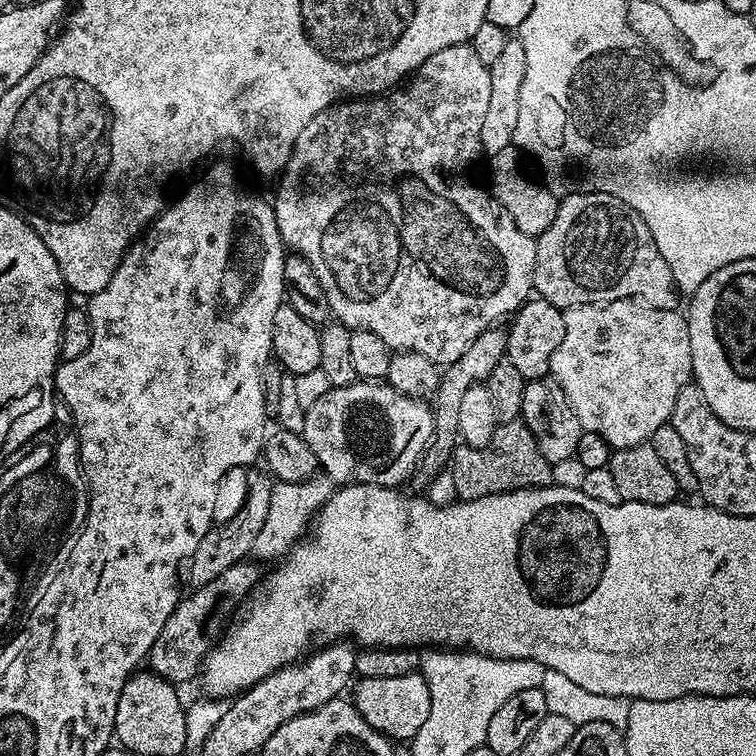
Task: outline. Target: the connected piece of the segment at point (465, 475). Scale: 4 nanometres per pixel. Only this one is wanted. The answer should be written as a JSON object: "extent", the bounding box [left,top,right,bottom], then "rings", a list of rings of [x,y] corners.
{"extent":[450,419,553,500],"rings":[[[523,419],[497,423],[490,442],[483,448],[460,446],[450,457],[452,484],[461,500],[477,500],[493,492],[510,492],[514,488],[541,488],[553,483],[551,462],[544,457],[536,436]]]}

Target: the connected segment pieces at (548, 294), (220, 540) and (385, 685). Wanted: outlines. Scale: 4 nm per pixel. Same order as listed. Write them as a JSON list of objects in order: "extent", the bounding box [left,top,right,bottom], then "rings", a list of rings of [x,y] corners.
[{"extent":[534,190,682,311],"rings":[[[572,190],[568,197],[561,199],[556,206],[556,217],[554,222],[547,228],[544,233],[536,240],[536,275],[534,277],[534,288],[538,293],[539,299],[548,300],[555,308],[561,310],[573,308],[579,304],[609,304],[615,300],[639,300],[648,304],[651,308],[658,310],[677,311],[676,303],[682,299],[674,282],[674,274],[670,274],[670,266],[666,266],[666,258],[658,250],[646,222],[636,211],[626,202],[622,202],[617,196],[611,196],[609,192],[598,192],[595,190]]]},{"extent":[187,470,273,589],"rings":[[[261,470],[249,474],[248,493],[244,496],[244,505],[221,528],[219,525],[215,530],[208,532],[206,538],[202,538],[198,550],[187,565],[188,580],[192,583],[193,589],[201,588],[206,582],[218,578],[222,570],[247,561],[252,556],[255,536],[266,526],[267,516],[270,514],[273,485],[273,477],[267,471]]]},{"extent":[355,671,430,742],"rings":[[[419,671],[402,678],[360,678],[355,681],[357,712],[375,732],[380,732],[393,741],[411,742],[430,715],[430,686]]]}]

